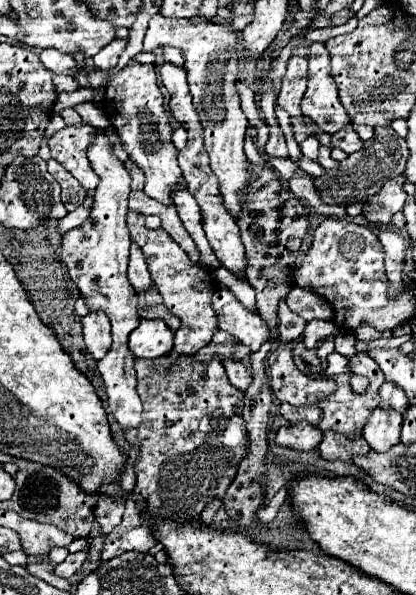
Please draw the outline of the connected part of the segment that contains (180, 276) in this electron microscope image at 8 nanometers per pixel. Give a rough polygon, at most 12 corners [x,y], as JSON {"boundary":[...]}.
{"boundary":[[128,212],[132,242],[182,326],[178,354],[218,330],[212,272],[160,226]]}

